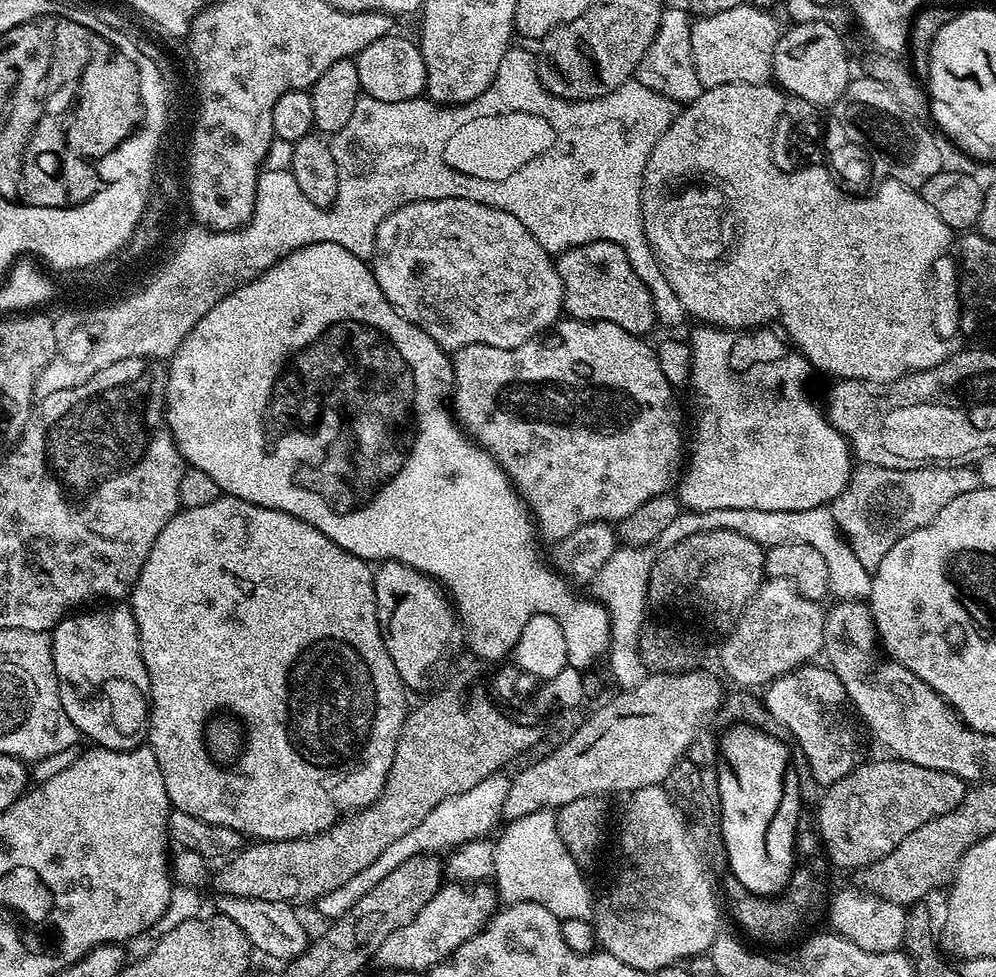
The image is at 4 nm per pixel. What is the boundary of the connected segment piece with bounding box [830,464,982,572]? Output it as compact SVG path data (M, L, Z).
M966 464L882 468L865 465L853 471L846 490L832 500L832 517L858 562L875 571L891 547L906 534L922 529L946 503L980 488L975 467Z

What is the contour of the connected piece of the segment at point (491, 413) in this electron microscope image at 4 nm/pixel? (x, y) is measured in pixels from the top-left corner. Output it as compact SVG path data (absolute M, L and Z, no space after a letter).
M561 318L548 329L540 333L534 340L522 342L522 346L499 348L498 346L482 346L471 344L459 348L452 356L452 379L454 391L450 397L454 416L465 432L496 459L496 463L508 473L512 487L526 501L528 511L535 523L537 533L545 541L555 542L566 538L566 534L574 534L578 526L589 524L595 520L619 522L624 520L642 502L655 496L671 493L677 487L682 475L682 465L686 460L686 436L684 440L684 412L680 409L677 389L666 382L666 377L658 367L655 347L647 339L622 330L622 326L614 326L610 322L590 320L573 320Z

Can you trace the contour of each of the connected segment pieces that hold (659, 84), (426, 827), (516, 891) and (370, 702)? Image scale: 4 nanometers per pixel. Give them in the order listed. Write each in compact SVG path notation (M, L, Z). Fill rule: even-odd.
M665 7L661 14L656 37L650 42L649 49L638 62L634 79L642 86L650 86L658 94L676 101L677 105L687 106L700 97L700 79L694 70L692 57L693 17L680 8Z
M497 774L490 778L482 778L478 786L473 786L463 794L454 794L446 798L446 802L438 802L438 806L434 806L434 810L430 810L430 814L426 814L426 818L422 818L422 822L418 822L414 830L402 834L402 838L397 838L391 846L386 846L386 850L382 850L382 854L378 854L378 858L374 858L374 862L370 862L366 870L354 874L354 878L346 881L346 886L338 886L338 890L330 890L330 894L323 896L318 902L321 914L328 916L329 921L339 920L342 914L346 914L346 910L350 910L354 902L358 902L358 898L362 898L362 894L370 894L370 890L374 890L374 886L378 886L378 882L382 882L386 874L391 874L396 867L402 866L402 862L410 858L425 854L442 854L446 848L452 850L471 840L487 837L490 833L488 831L496 823L501 823L506 806L506 794L510 794L511 785L512 781L507 775L504 777L504 774Z
M545 810L526 814L526 818L507 821L503 828L504 833L501 834L500 840L495 841L496 853L493 868L494 887L499 899L508 904L538 902L538 906L546 906L546 910L550 910L550 914L554 914L560 921L570 918L588 920L594 912L594 896L592 900L592 892L588 889L583 874L580 873L581 865L569 854L562 842L556 825L556 812Z
M224 494L221 495L219 500L210 502L210 506L194 506L177 512L174 518L170 518L170 522L166 522L166 526L162 526L162 534L158 534L158 538L154 538L154 546L138 574L136 585L131 590L130 607L134 614L134 622L138 626L140 653L142 654L142 662L148 671L148 681L150 682L150 711L146 744L147 747L154 750L154 758L158 758L158 770L162 770L162 782L166 782L168 803L175 811L194 814L194 818L202 818L202 822L210 822L218 826L230 826L230 830L238 830L241 836L251 838L256 842L262 840L299 840L306 836L316 836L320 832L328 831L337 820L358 812L361 808L369 808L380 797L386 786L386 778L390 774L390 766L394 762L394 750L398 746L398 738L404 720L408 717L410 703L408 704L409 693L404 687L402 678L398 674L398 670L394 670L394 662L390 662L390 654L386 654L386 642L382 642L380 623L376 613L374 568L369 561L342 550L342 546L338 546L333 540L326 538L326 534L322 534L322 530L310 526L310 522L306 522L302 518L294 518L294 514L266 506L258 506L254 502L246 502L236 496Z

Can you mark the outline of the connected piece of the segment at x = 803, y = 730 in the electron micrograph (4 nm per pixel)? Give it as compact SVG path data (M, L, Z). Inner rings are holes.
M809 662L778 677L765 687L764 708L770 712L778 722L790 728L795 745L802 748L808 758L812 774L820 786L836 784L846 774L853 771L858 763L856 757L856 740L852 737L854 732L851 724L846 720L844 704L846 705L846 686L838 679L836 673L825 665L816 666L817 663Z

